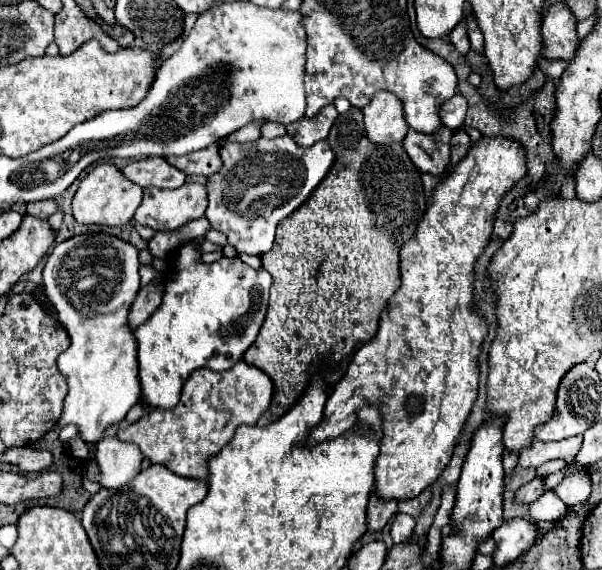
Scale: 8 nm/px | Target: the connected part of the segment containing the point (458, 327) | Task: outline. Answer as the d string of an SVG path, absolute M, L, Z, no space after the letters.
M482 135L476 143L470 145L466 157L450 169L446 179L436 185L430 207L418 223L414 237L400 247L402 283L380 315L376 337L356 351L344 379L332 389L326 401L322 425L310 431L310 445L324 439L334 439L358 423L356 409L360 405L382 401L384 435L374 469L374 487L376 493L386 501L416 497L422 489L430 487L440 477L442 469L450 463L452 451L478 397L478 357L488 335L488 321L476 311L474 267L492 237L492 225L500 201L510 189L516 187L518 181L524 179L526 173L526 149L518 141L510 137Z

